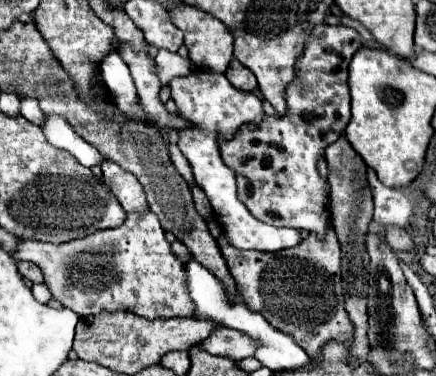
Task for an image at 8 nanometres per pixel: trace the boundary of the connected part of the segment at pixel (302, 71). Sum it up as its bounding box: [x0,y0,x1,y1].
[220,24,362,238]

